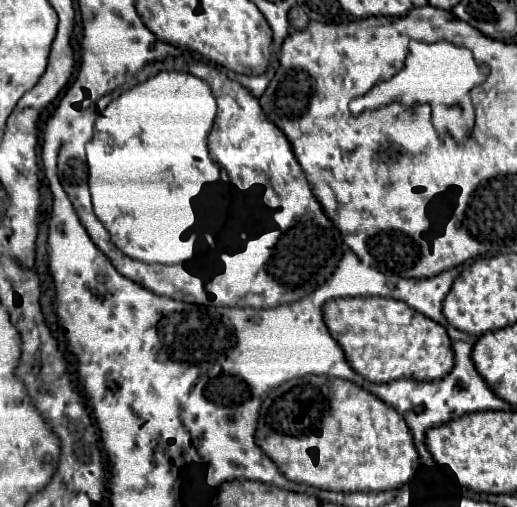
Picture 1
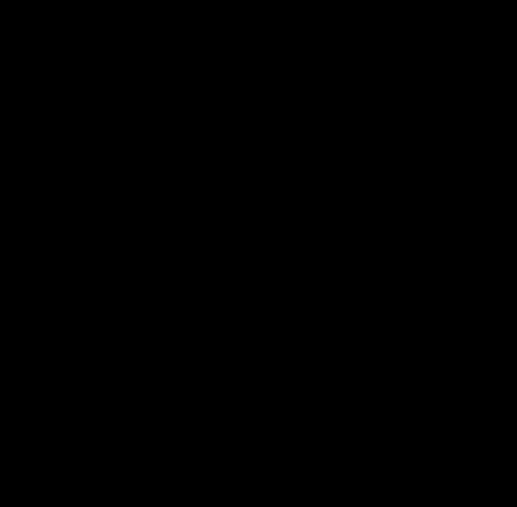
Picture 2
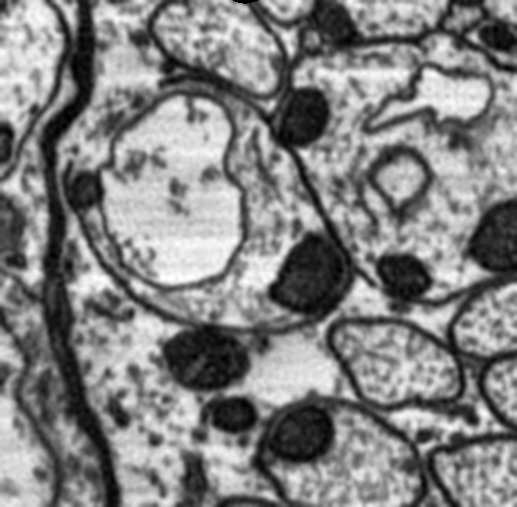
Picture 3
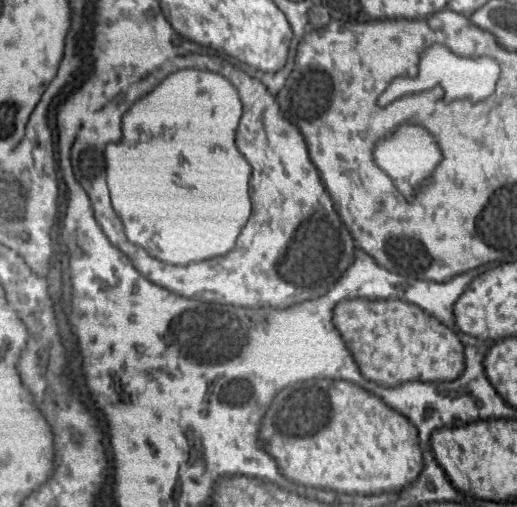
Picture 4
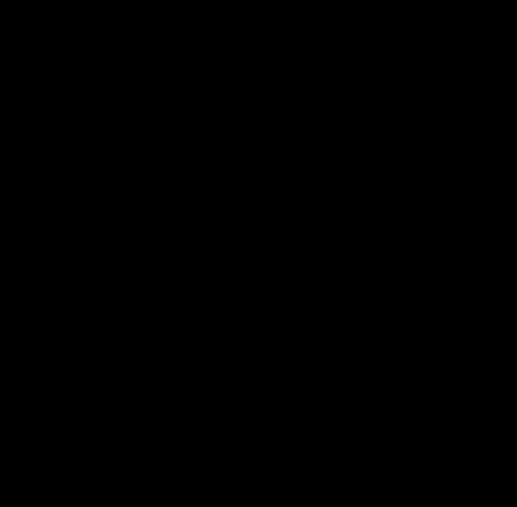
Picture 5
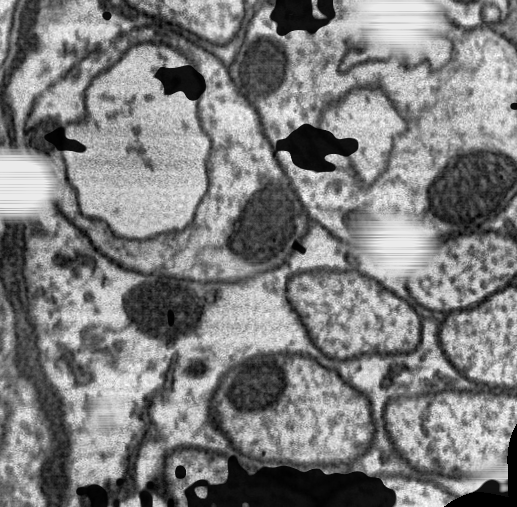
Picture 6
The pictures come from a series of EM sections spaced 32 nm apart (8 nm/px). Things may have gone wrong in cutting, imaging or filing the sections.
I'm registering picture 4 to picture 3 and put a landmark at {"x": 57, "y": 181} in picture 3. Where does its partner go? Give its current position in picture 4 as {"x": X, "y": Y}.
{"x": 64, "y": 155}

